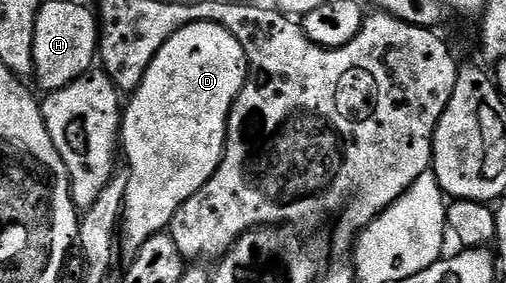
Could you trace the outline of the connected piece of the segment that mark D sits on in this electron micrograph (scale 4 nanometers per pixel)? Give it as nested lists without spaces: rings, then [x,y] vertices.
[[[189,23],[186,27],[180,27],[159,49],[159,53],[151,61],[143,81],[137,86],[136,91],[132,92],[130,99],[133,100],[127,103],[121,120],[119,143],[123,148],[123,159],[129,162],[129,179],[126,178],[124,180],[125,205],[123,218],[119,224],[120,254],[122,251],[126,257],[137,255],[139,249],[148,239],[162,234],[168,228],[169,222],[173,220],[182,203],[189,200],[195,193],[199,193],[199,189],[203,189],[203,185],[207,185],[207,181],[212,179],[214,173],[217,172],[218,167],[221,165],[221,160],[225,158],[225,130],[229,124],[229,114],[248,77],[249,58],[245,56],[243,45],[239,45],[239,41],[235,41],[235,37],[226,27],[220,27],[217,23]]]

